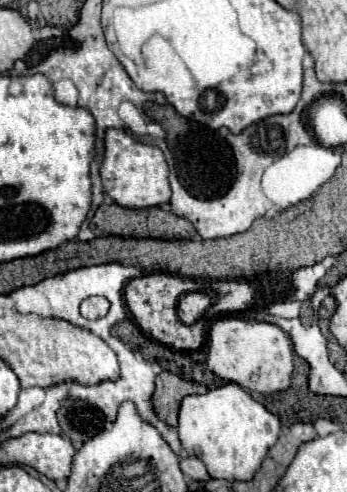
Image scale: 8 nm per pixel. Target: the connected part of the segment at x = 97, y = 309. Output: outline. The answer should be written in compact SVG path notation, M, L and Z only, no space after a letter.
M87 297L81 303L81 313L85 319L99 319L101 315L105 315L105 311L109 311L109 301L101 297Z

